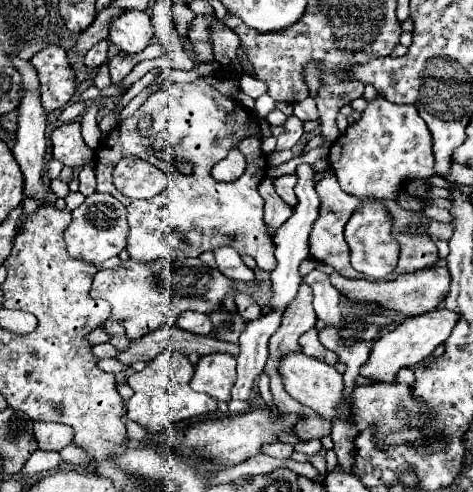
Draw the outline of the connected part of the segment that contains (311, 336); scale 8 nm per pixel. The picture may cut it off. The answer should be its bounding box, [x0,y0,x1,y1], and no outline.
[300,328,338,364]

